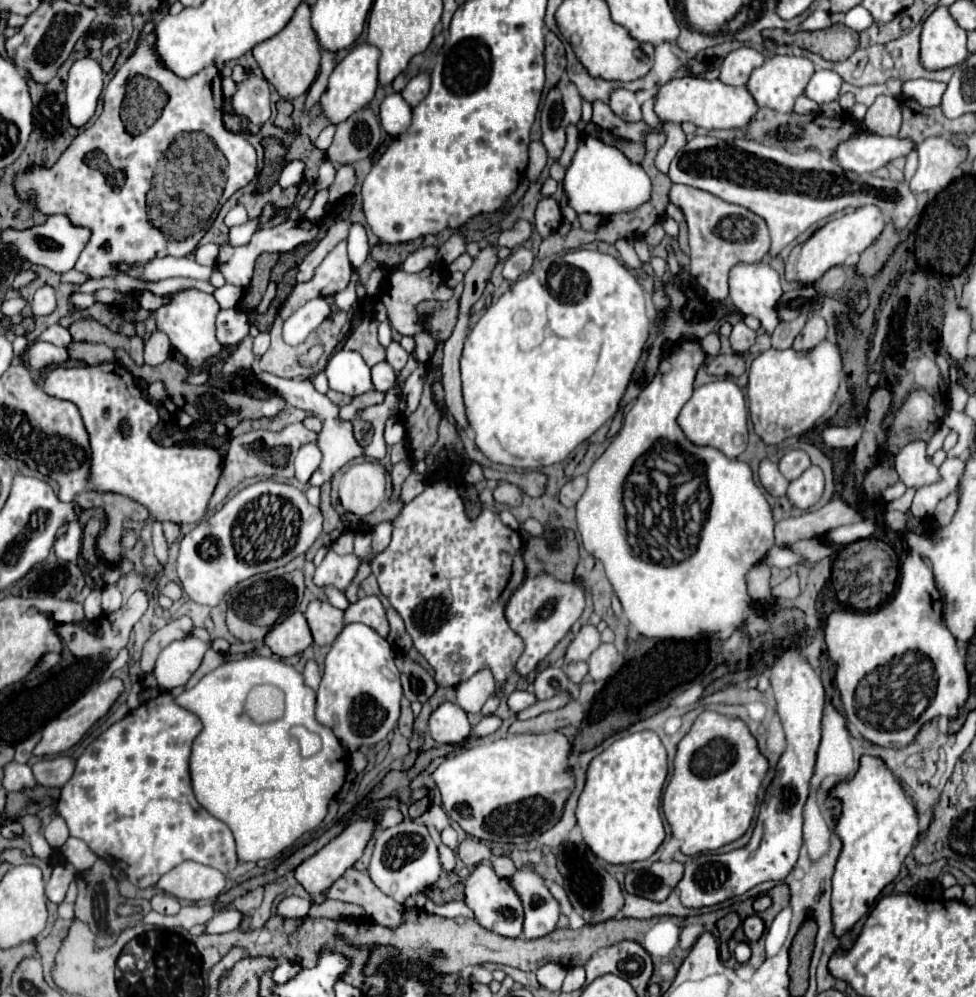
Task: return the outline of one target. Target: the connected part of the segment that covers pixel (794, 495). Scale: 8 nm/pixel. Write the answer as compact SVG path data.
M808 467L798 479L794 479L788 487L788 499L798 509L812 507L824 491L824 473L820 467Z

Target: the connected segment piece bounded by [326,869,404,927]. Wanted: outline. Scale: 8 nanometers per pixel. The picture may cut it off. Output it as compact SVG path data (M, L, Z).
M348 869L328 891L328 899L340 899L346 903L362 905L370 919L386 927L398 927L402 923L404 907L384 895L376 885L372 887L372 879L368 873Z

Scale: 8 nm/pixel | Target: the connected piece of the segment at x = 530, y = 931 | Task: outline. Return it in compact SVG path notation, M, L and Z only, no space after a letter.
M522 867L510 877L510 883L524 903L524 939L540 939L552 933L560 917L560 907L544 885L544 879L530 867Z

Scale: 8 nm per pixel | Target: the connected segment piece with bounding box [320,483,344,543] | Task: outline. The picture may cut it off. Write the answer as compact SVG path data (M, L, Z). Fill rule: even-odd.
M330 483L322 485L322 497L320 497L320 511L324 515L324 535L326 535L326 543L334 541L342 531L344 531L344 523L340 519L340 515L334 511L334 507L330 505ZM336 533L336 537L334 537Z

